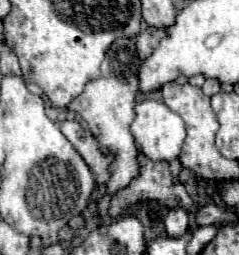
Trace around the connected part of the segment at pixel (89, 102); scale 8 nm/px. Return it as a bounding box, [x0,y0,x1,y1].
[69,36,139,218]

